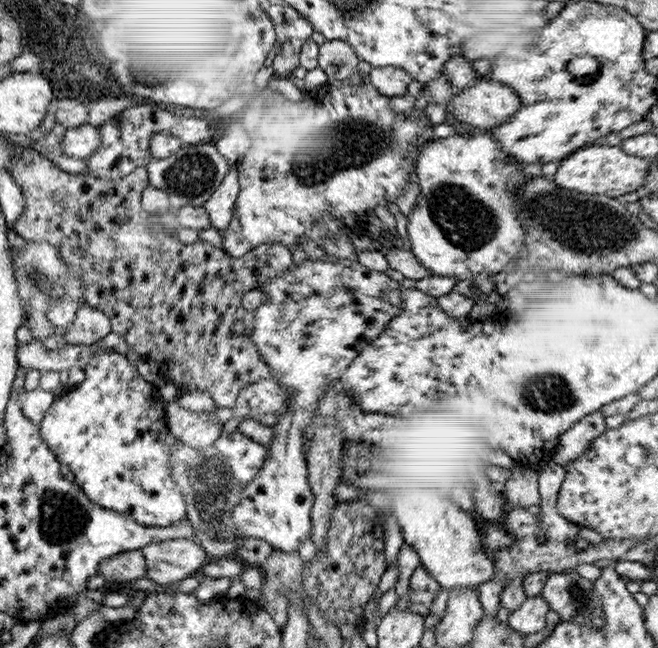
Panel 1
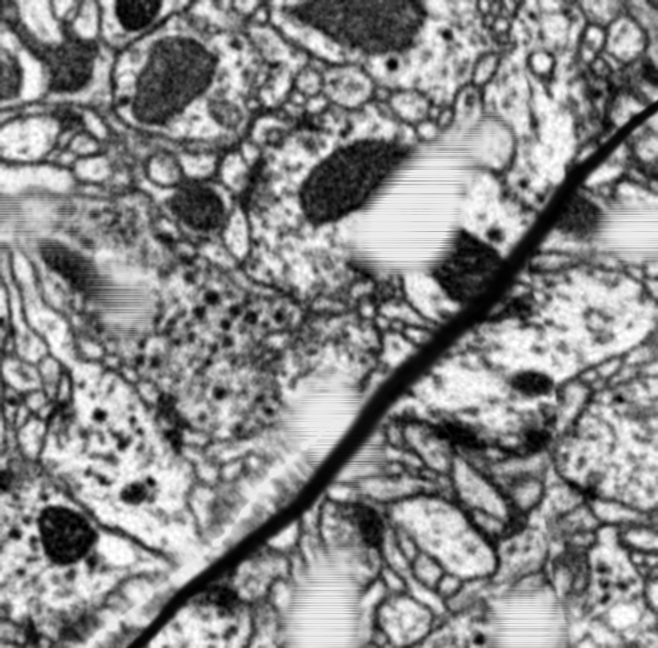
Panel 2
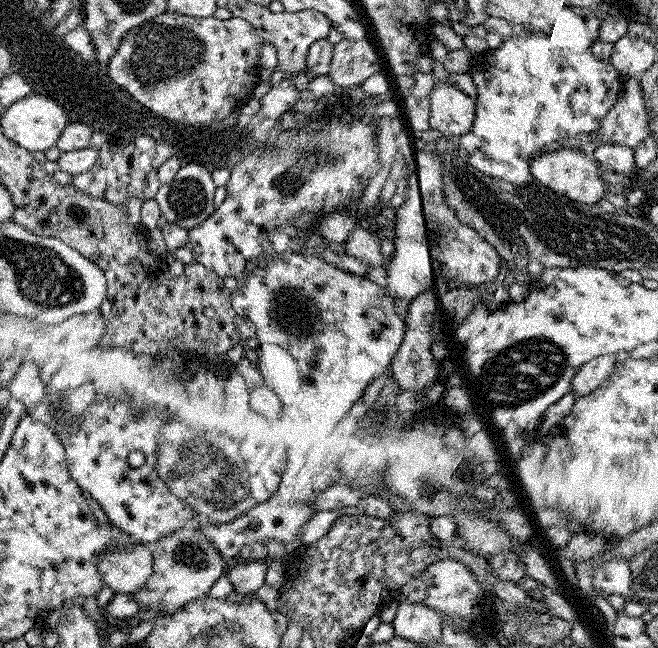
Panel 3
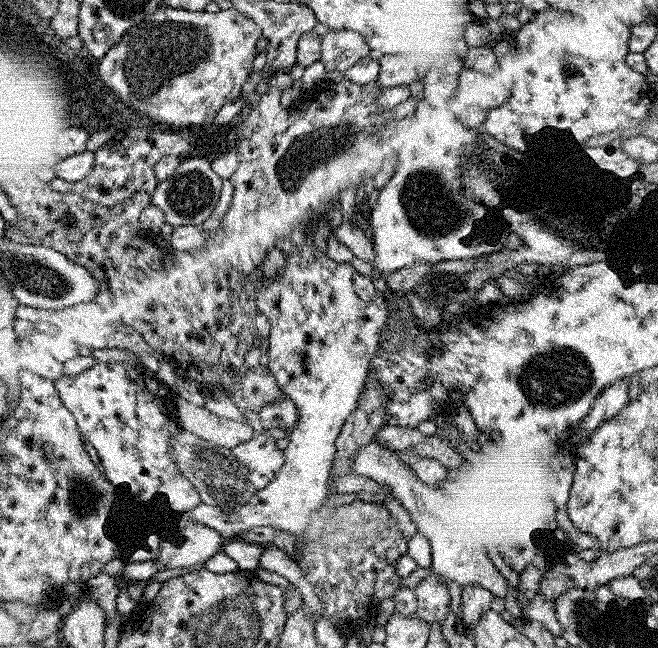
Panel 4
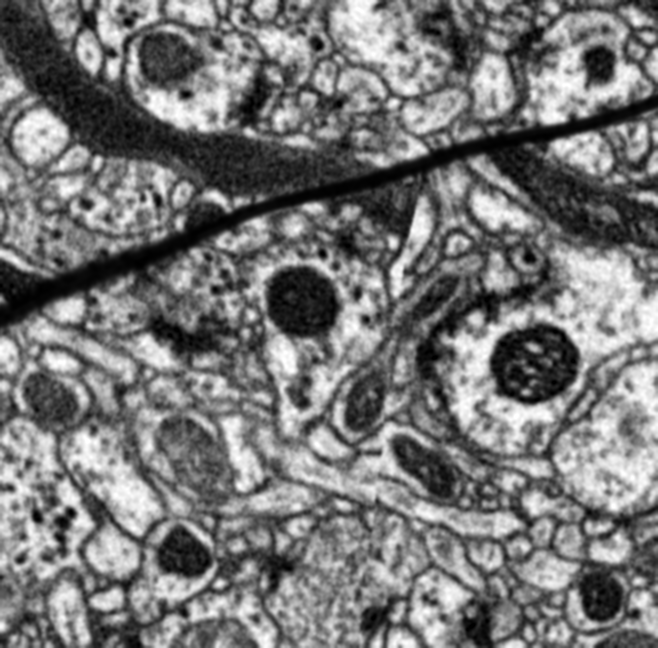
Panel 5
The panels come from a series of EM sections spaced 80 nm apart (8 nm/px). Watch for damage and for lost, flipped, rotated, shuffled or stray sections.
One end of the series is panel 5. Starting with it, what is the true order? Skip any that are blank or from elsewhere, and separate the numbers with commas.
5, 3, 4, 1, 2

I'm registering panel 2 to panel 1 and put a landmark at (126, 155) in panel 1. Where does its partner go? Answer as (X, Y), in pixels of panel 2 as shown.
(131, 182)

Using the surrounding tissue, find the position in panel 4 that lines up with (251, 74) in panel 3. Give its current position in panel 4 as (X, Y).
(247, 64)

